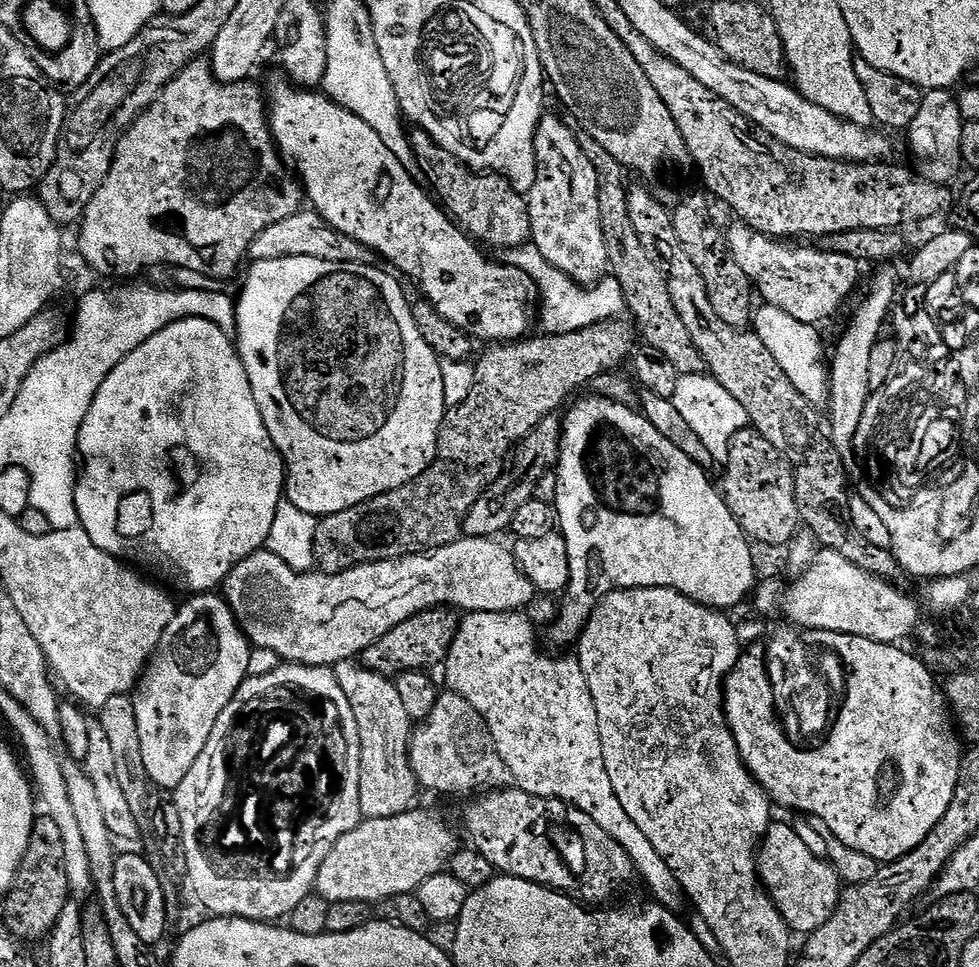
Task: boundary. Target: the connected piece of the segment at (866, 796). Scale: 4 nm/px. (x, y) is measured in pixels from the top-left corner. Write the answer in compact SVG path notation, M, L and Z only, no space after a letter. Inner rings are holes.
M829 632L825 633L821 642L827 645L827 649L836 649L836 652L849 659L851 667L848 678L849 693L845 696L844 704L839 705L830 731L823 737L823 739L825 738L824 744L818 745L817 748L795 748L787 740L789 737L782 731L776 705L772 702L772 687L767 675L762 674L761 653L759 656L756 652L745 651L739 662L732 667L732 673L724 682L724 713L728 719L730 730L734 734L734 742L738 746L738 754L742 758L742 762L748 767L749 774L764 788L764 793L767 794L773 805L780 807L781 804L784 808L793 808L794 811L800 812L796 814L803 814L805 817L817 816L822 818L822 822L826 822L826 826L830 826L830 830L834 834L834 838L838 838L838 842L843 842L844 845L859 850L861 854L870 854L870 858L874 858L881 865L890 864L893 860L902 858L906 854L910 854L910 850L917 848L926 838L926 834L930 834L930 830L934 830L934 826L938 826L942 814L946 814L946 810L950 810L950 802L954 798L954 790L958 786L958 778L960 777L962 759L960 744L962 745L962 740L954 727L948 701L944 699L941 685L938 680L936 684L935 678L932 677L935 676L933 669L929 668L919 655L911 656L910 653L903 652L903 647L874 642L870 638L858 638L854 634Z

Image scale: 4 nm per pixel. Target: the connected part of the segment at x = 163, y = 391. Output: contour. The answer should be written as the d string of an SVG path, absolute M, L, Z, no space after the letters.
M186 318L168 324L158 334L142 342L142 346L135 348L126 359L118 362L118 366L114 366L114 370L98 390L80 427L76 446L78 460L82 465L76 482L79 527L90 534L90 542L94 542L98 550L106 550L106 554L117 560L127 562L145 573L153 572L148 574L161 576L156 577L161 581L169 580L170 583L177 584L182 591L188 592L184 594L208 594L221 587L223 580L239 560L261 551L267 545L270 526L274 522L274 510L278 510L286 492L284 459L280 457L280 452L270 438L270 430L266 430L266 422L262 422L262 410L258 410L258 402L254 402L254 390L250 390L250 378L246 378L246 366L242 366L233 337L222 334L222 330L214 326L214 322L206 322L202 318Z

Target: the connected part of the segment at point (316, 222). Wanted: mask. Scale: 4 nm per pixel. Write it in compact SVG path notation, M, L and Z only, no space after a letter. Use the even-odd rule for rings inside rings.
M301 210L290 218L282 218L282 222L274 222L274 226L266 226L266 230L262 230L262 234L258 234L258 238L254 238L249 246L248 256L253 261L270 258L322 258L326 262L371 265L375 265L378 260L375 251L334 230L334 226L330 226L330 222L326 222L326 218L314 210Z

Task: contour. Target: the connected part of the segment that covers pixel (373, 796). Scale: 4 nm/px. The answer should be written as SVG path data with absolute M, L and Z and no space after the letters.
M350 660L335 665L334 671L338 686L346 694L346 702L350 702L350 710L354 710L354 722L358 722L362 814L373 820L409 811L417 803L418 793L418 781L408 757L414 722L406 714L406 706L402 706L395 683Z

